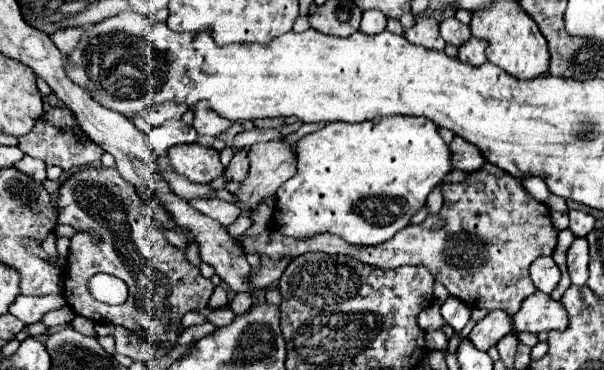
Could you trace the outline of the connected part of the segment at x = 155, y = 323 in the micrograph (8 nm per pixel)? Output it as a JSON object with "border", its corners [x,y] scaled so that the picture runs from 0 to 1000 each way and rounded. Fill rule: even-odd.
{"border":[[[144,454],[144,459],[121,470],[101,503],[98,535],[91,541],[91,551],[98,562],[98,605],[118,605],[127,622],[124,638],[118,643],[118,665],[114,665],[114,724],[104,741],[104,762],[108,762],[104,800],[108,800],[111,822],[121,832],[124,849],[131,849],[137,859],[147,859],[154,870],[194,876],[194,881],[204,881],[204,886],[224,897],[227,908],[233,908],[240,919],[260,919],[267,930],[263,957],[270,957],[273,935],[290,930],[293,914],[300,908],[300,897],[303,897],[300,859],[313,838],[339,838],[343,832],[346,805],[353,795],[349,757],[339,751],[326,719],[310,708],[300,670],[273,654],[267,605],[250,578],[243,578],[237,568],[237,541],[230,535],[224,508],[217,508],[217,497],[210,497],[197,476],[197,465],[190,454],[167,454],[167,459]],[[161,735],[187,741],[214,773],[214,805],[200,827],[180,827],[151,800],[144,762]]]}

